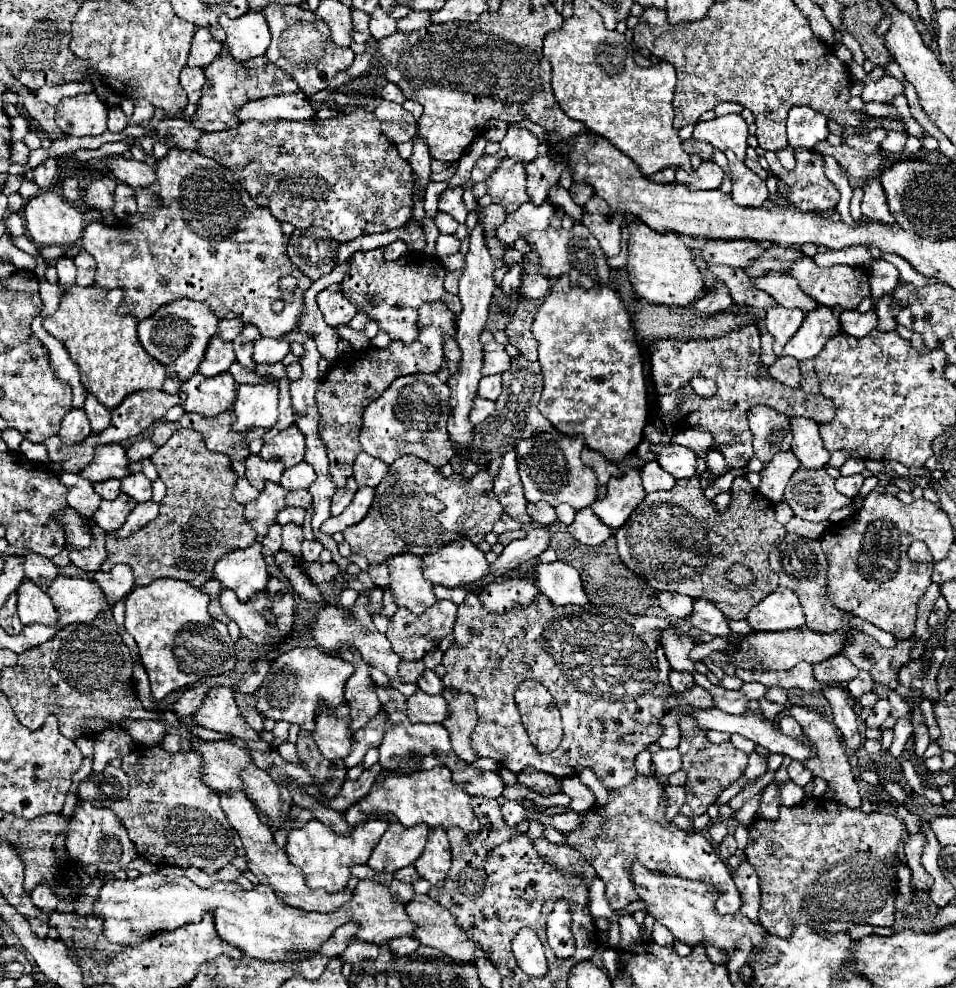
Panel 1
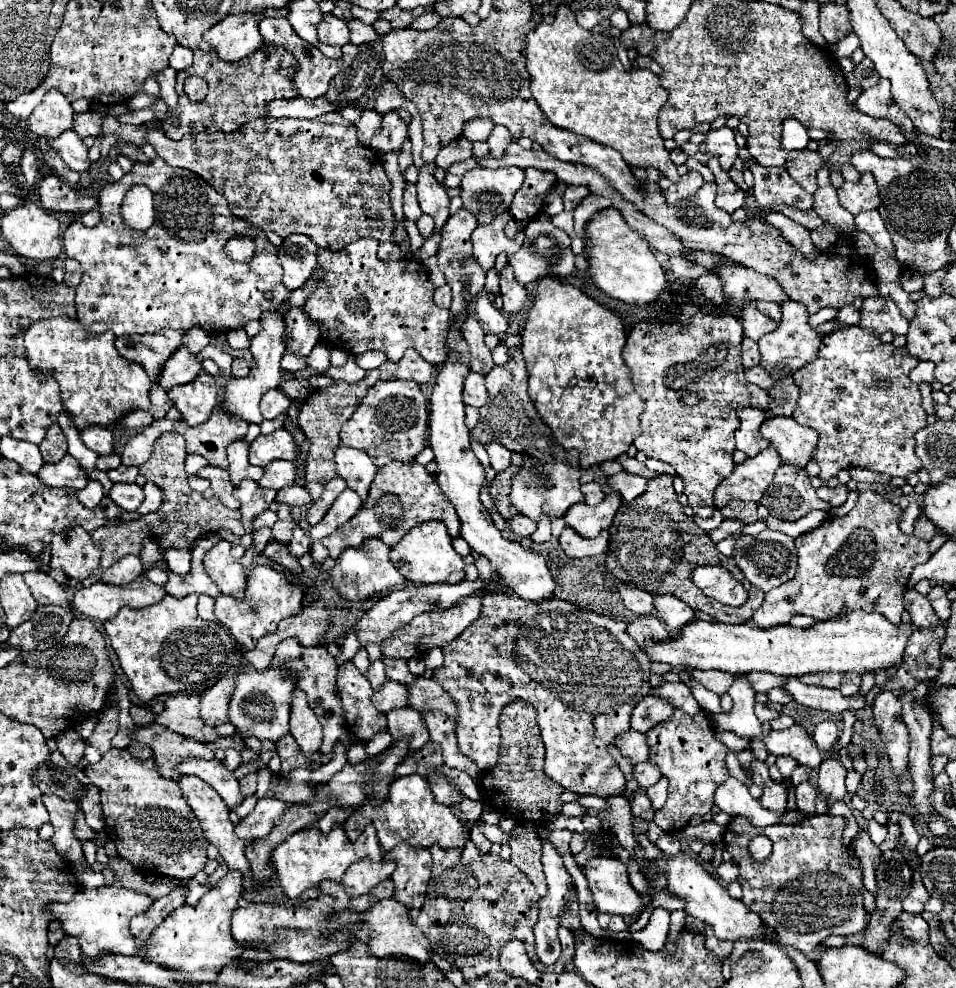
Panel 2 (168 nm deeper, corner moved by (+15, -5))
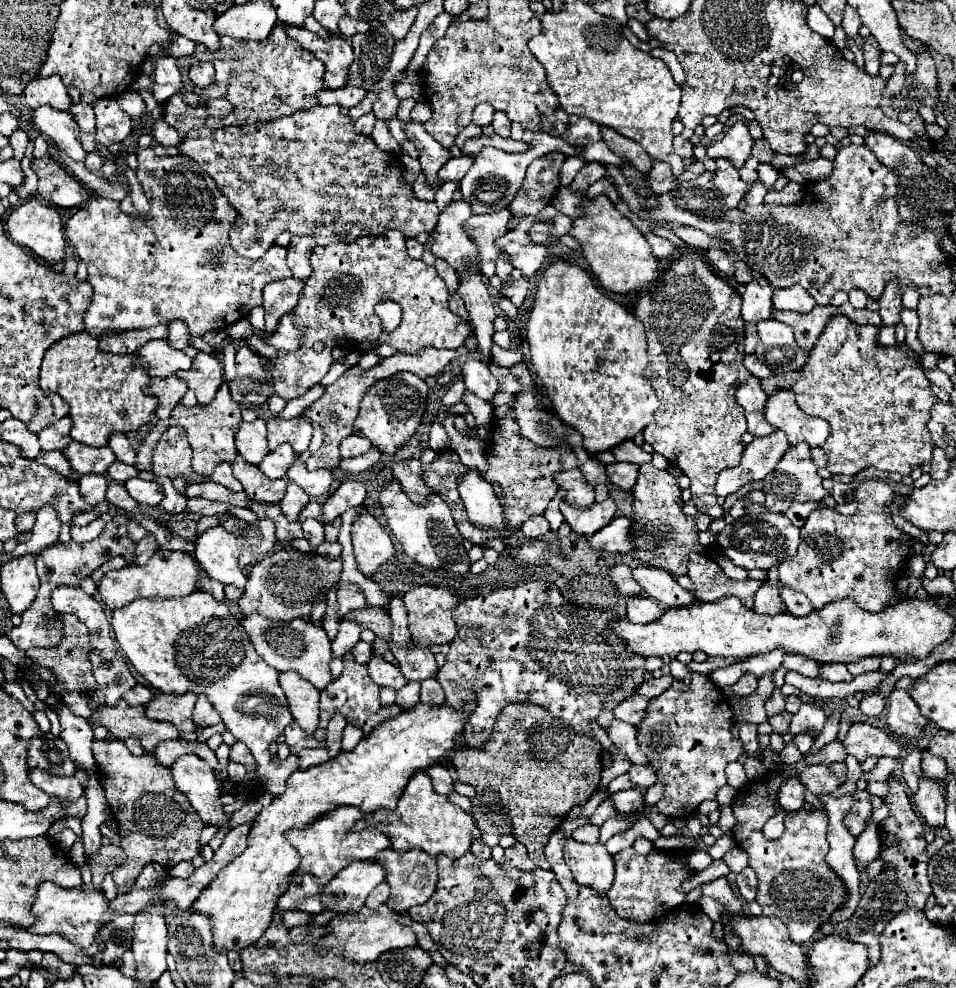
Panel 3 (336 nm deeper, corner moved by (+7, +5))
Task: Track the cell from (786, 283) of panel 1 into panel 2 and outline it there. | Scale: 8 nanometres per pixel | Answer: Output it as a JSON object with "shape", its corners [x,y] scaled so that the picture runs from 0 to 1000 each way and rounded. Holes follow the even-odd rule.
{"shape":[[[753,265],[747,275],[753,279],[757,287],[757,298],[770,304],[803,304],[803,306],[820,306],[824,300],[816,291],[816,287],[803,279],[793,277],[787,271],[774,267]]]}

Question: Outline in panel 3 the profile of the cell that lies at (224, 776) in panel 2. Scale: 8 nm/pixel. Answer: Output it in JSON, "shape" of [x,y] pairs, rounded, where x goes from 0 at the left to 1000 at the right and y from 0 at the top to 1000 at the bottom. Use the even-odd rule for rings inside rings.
{"shape":[[[178,749],[178,751],[172,751],[163,757],[161,765],[167,773],[172,775],[180,775],[188,765],[192,763],[205,763],[209,765],[213,771],[218,771],[224,779],[226,779],[226,773],[228,773],[228,767],[224,763],[224,759],[218,757],[215,751],[192,751],[192,749]]]}

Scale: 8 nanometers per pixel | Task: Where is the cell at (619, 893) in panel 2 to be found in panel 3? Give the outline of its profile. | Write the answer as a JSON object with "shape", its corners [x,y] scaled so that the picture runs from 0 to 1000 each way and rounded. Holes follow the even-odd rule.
{"shape":[[[594,848],[590,856],[590,868],[605,895],[615,895],[630,907],[636,905],[644,879],[642,866],[630,854],[607,854]]]}

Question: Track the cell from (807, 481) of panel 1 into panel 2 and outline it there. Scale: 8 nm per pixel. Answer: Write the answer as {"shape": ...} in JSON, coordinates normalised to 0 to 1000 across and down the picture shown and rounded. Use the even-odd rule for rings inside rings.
{"shape":[[[818,470],[812,476],[810,486],[799,496],[795,510],[801,512],[805,520],[816,526],[835,526],[851,514],[868,514],[866,508],[854,502],[854,496],[847,492],[843,476],[831,470]]]}

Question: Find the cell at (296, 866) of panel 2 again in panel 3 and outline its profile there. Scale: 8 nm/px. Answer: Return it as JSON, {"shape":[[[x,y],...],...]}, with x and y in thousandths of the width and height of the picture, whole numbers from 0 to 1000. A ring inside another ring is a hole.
{"shape":[[[349,818],[347,822],[335,826],[320,838],[305,838],[299,842],[299,850],[312,860],[314,864],[314,877],[312,887],[326,885],[331,887],[333,895],[343,895],[358,879],[362,879],[370,870],[393,870],[393,864],[408,858],[406,846],[402,846],[393,838],[383,840],[370,840],[370,834],[379,828],[379,822],[374,818]]]}

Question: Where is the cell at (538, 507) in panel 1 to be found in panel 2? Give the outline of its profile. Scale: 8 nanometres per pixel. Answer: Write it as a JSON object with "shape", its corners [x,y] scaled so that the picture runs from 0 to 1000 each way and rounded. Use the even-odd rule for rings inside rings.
{"shape":[[[542,520],[540,524],[533,526],[533,534],[542,545],[554,545],[559,540],[559,536],[561,536],[561,528],[554,526],[548,520]]]}

